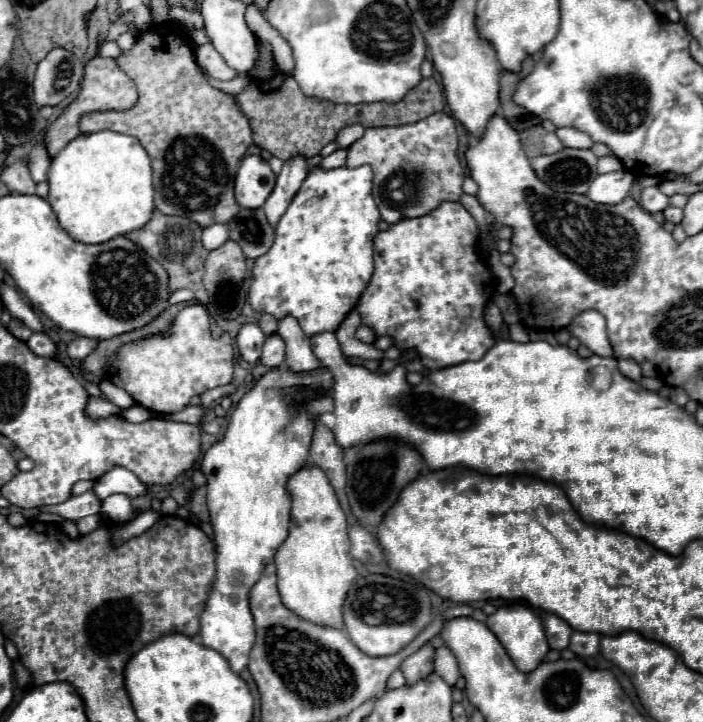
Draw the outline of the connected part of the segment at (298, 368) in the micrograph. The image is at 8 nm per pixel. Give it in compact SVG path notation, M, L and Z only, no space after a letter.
M295 317L281 319L277 333L283 337L287 345L287 369L291 369L293 373L311 373L321 369L321 363L315 359L313 349L309 345L309 337L301 331Z

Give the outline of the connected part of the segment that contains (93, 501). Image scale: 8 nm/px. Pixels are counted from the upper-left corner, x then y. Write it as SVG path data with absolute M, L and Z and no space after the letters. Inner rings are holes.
M85 491L83 495L71 497L71 499L67 499L65 503L41 507L41 511L57 513L57 515L61 515L63 519L69 519L69 521L79 521L81 517L101 513L101 499L95 495L95 491Z

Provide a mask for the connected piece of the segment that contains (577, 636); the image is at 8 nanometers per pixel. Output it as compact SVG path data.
M575 631L571 635L571 645L569 649L579 655L579 657L593 657L599 653L599 633L583 633L583 631Z

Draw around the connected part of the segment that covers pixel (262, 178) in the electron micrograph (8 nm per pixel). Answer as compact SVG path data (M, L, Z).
M249 155L241 161L235 177L235 199L241 207L259 209L275 187L275 173L269 163L257 155Z

